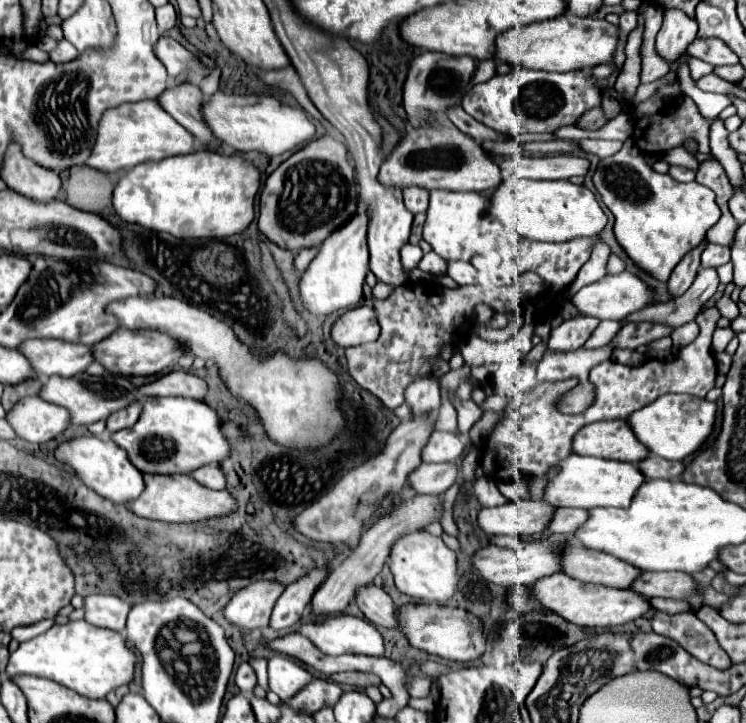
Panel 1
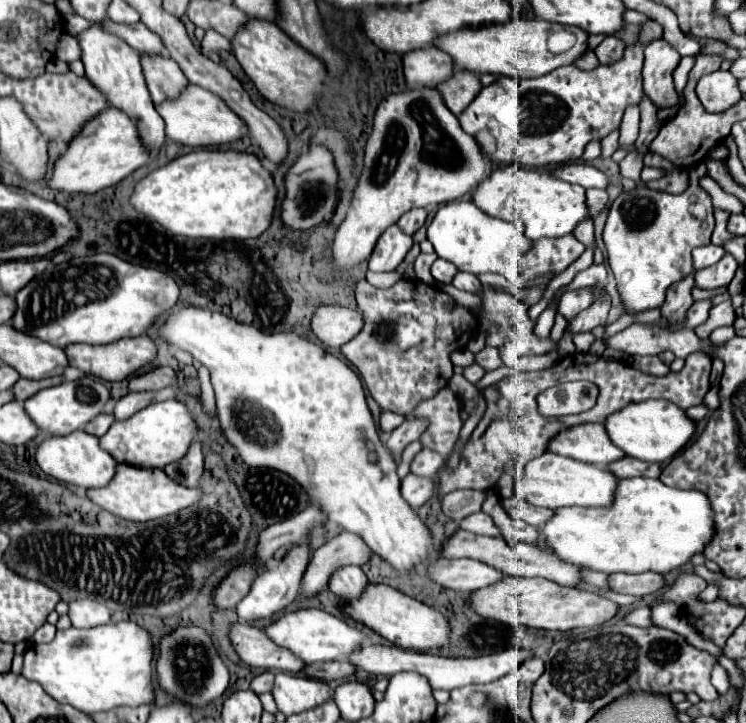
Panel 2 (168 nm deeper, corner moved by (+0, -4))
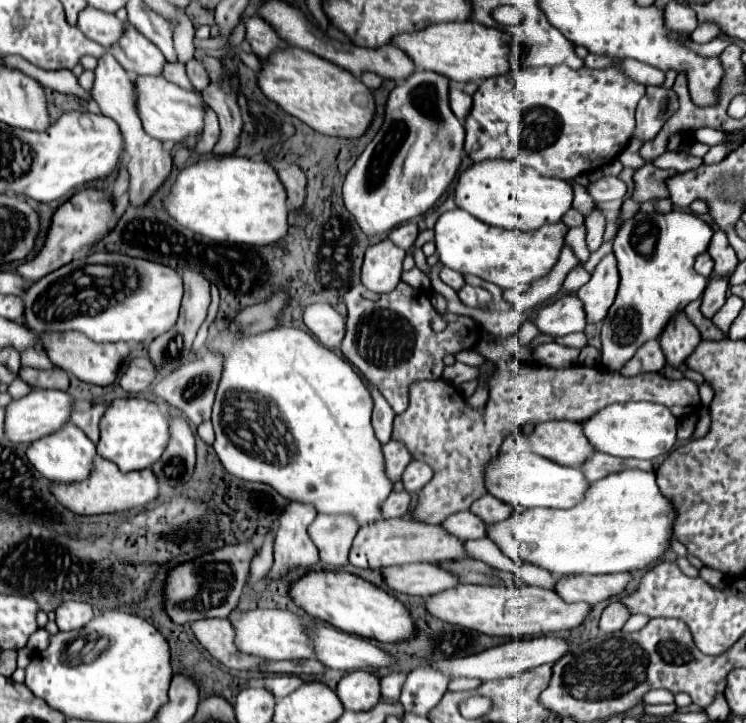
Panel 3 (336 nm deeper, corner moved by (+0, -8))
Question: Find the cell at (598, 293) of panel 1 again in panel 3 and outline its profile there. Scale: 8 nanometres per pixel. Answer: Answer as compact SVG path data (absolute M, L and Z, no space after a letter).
M563 296L557 298L553 304L545 306L537 320L535 326L543 334L551 336L565 336L571 332L583 332L585 330L585 312L581 308L581 302L577 296Z

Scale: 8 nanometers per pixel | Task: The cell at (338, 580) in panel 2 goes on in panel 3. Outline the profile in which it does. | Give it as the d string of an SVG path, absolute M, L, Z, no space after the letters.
M317 516L309 526L309 536L319 550L321 562L331 570L345 570L349 548L357 534L357 524L347 516Z

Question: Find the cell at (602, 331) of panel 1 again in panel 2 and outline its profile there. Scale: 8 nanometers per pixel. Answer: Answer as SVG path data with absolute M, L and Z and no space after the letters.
M579 332L577 336L573 336L573 342L577 346L577 352L587 352L589 346L595 342L595 336L591 332Z

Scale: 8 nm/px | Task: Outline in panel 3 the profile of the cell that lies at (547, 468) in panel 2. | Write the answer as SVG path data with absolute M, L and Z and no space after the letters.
M507 452L503 456L493 458L485 468L485 484L489 494L495 498L521 508L573 508L583 502L589 480L583 476L579 468L561 466L553 460L547 460L539 454L513 454Z

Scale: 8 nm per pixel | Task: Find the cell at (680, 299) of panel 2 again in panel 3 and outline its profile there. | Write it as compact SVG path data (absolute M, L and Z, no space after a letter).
M683 310L671 316L659 338L669 366L681 366L685 358L693 352L693 348L699 344L699 340L699 330L695 328L695 324L691 324Z

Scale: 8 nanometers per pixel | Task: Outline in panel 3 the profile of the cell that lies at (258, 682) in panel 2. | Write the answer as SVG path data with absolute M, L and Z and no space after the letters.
M265 676L263 678L263 686L279 700L283 696L287 696L293 688L301 686L301 678L297 676Z

